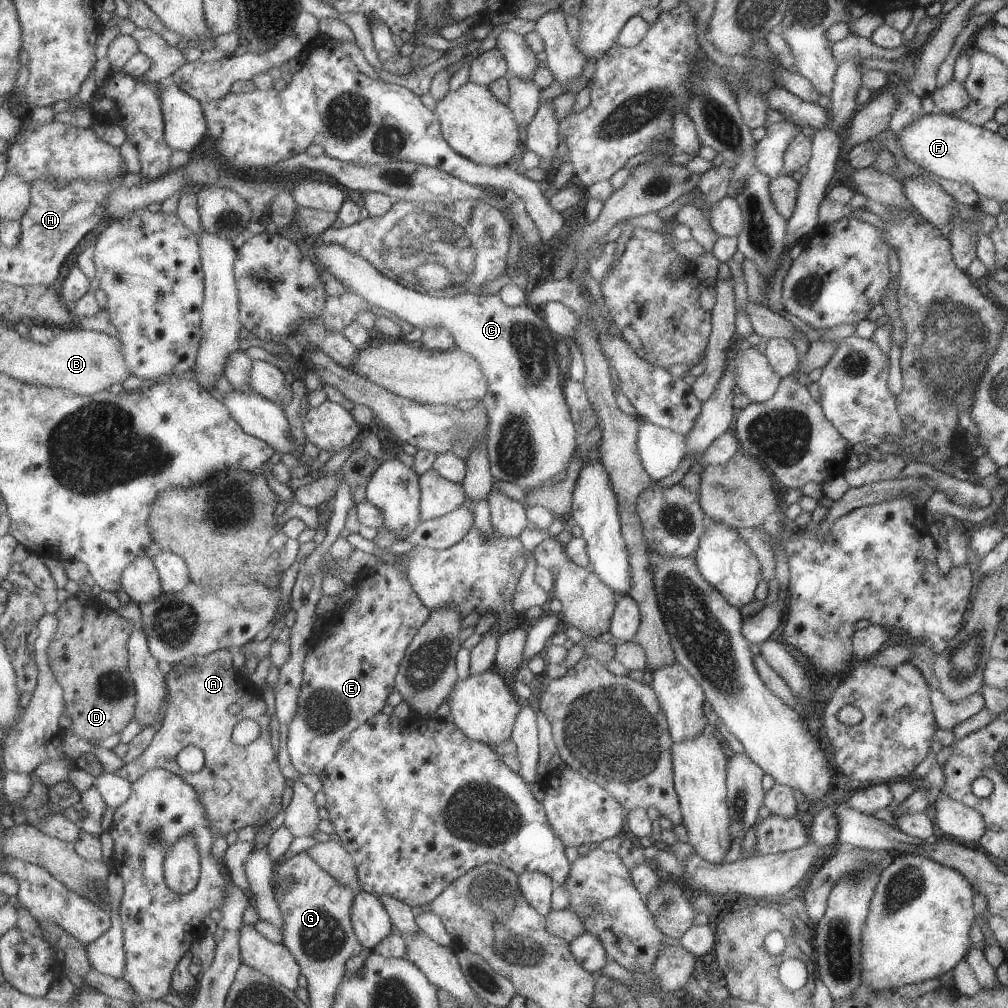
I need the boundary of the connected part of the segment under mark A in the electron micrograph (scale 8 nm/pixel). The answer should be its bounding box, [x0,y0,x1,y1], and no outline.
[115,650,293,839]

